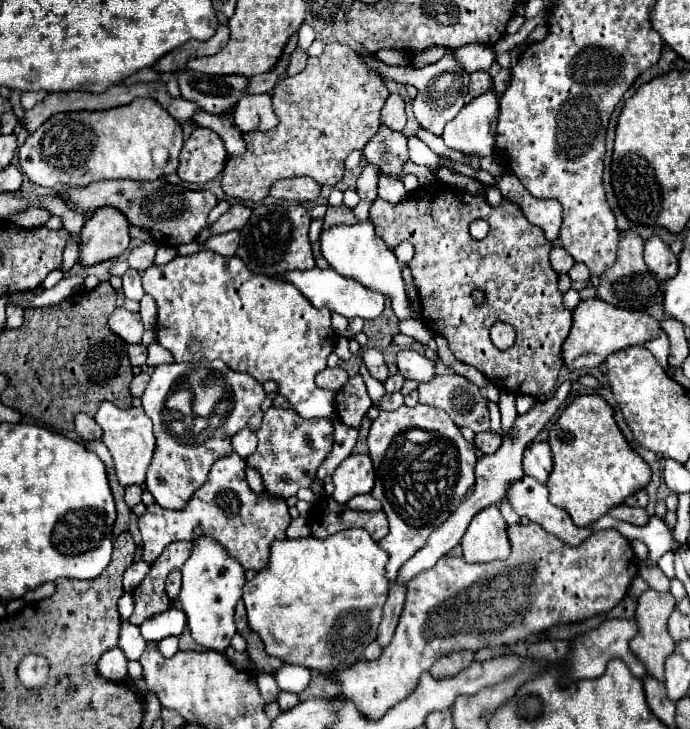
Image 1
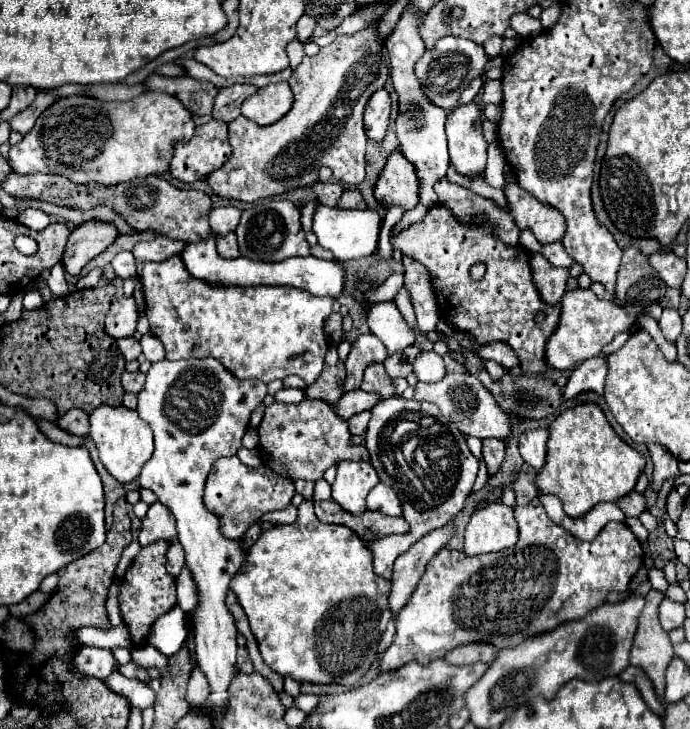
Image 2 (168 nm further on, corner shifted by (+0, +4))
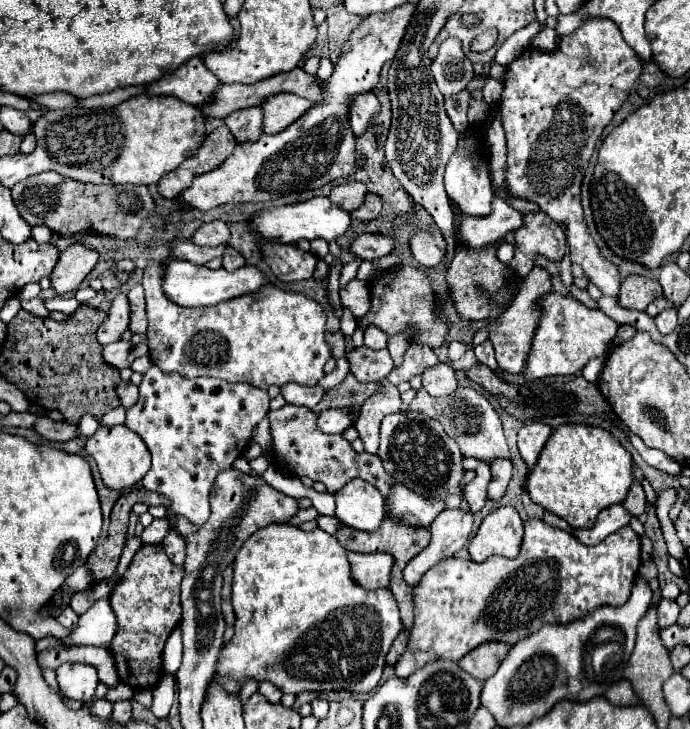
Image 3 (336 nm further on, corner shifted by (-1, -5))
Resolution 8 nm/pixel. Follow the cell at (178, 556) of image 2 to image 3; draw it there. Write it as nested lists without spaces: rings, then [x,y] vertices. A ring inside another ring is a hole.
[[[170,530],[170,534],[162,540],[162,546],[164,546],[166,554],[170,556],[170,560],[176,566],[182,566],[184,564],[184,558],[186,558],[186,542],[184,542],[184,538],[178,532]]]

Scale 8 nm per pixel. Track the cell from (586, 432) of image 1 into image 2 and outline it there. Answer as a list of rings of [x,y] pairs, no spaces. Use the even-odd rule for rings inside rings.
[[[595,403],[577,405],[563,411],[549,425],[545,467],[535,475],[535,487],[543,495],[561,499],[569,517],[581,517],[601,501],[617,501],[633,491],[645,457],[629,447],[609,425],[603,411]]]

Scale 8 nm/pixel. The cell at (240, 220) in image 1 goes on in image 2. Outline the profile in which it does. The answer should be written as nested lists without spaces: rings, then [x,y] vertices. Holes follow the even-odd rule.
[[[217,207],[209,213],[209,225],[211,225],[211,231],[215,235],[227,235],[231,231],[235,231],[237,223],[239,223],[239,217],[241,217],[241,211],[237,207]]]

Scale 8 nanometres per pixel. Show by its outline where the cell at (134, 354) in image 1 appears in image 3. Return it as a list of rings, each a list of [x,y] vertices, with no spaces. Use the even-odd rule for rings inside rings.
[[[120,340],[120,342],[114,342],[114,344],[108,344],[104,346],[102,350],[102,356],[104,360],[114,366],[114,368],[128,368],[132,366],[132,362],[140,356],[148,354],[148,346],[146,344],[132,344],[132,342],[126,342],[126,340]]]

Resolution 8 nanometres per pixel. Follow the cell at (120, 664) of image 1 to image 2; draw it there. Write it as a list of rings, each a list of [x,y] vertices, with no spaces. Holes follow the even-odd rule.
[[[77,647],[77,655],[73,655],[73,671],[95,677],[105,681],[109,673],[113,673],[115,657],[109,649],[97,649],[97,647]]]

